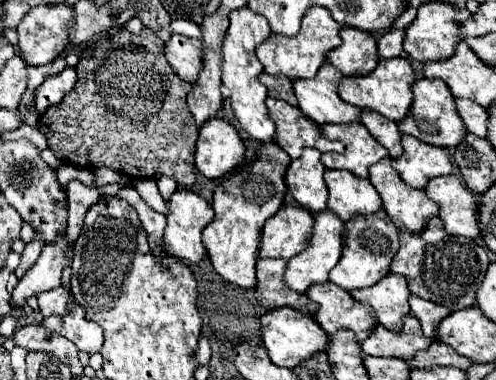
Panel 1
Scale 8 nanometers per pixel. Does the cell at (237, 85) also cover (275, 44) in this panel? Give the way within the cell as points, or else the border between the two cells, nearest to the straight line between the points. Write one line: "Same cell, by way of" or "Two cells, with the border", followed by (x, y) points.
Two cells, with the border (264, 72), (264, 66), (256, 55), (256, 47), (266, 41), (271, 32)

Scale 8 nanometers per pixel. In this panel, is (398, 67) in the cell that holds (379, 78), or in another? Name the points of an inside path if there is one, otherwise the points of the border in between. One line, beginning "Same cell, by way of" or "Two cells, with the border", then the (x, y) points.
Same cell, by way of (388, 74)

